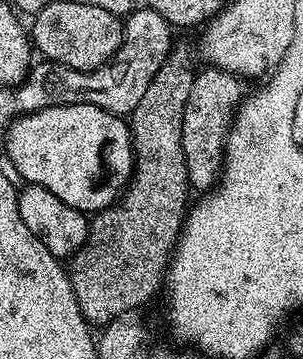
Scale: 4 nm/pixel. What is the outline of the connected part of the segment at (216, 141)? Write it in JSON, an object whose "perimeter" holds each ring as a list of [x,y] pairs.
{"perimeter":[[[211,65],[196,71],[190,97],[186,97],[186,113],[182,113],[182,149],[188,170],[189,188],[207,193],[216,186],[224,165],[224,143],[236,117],[236,108],[245,98],[245,80]]]}

